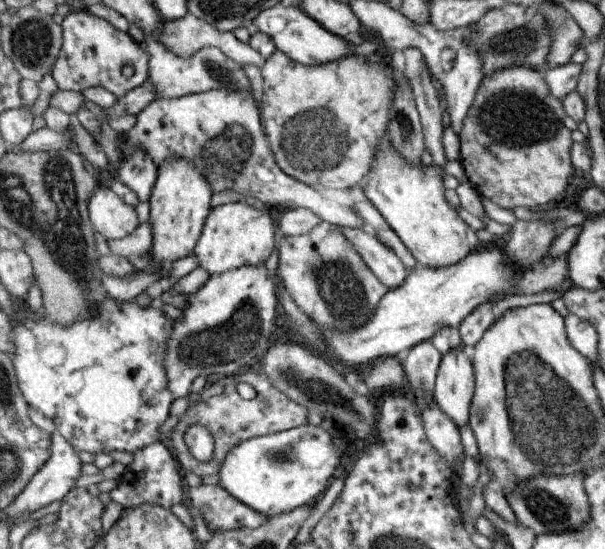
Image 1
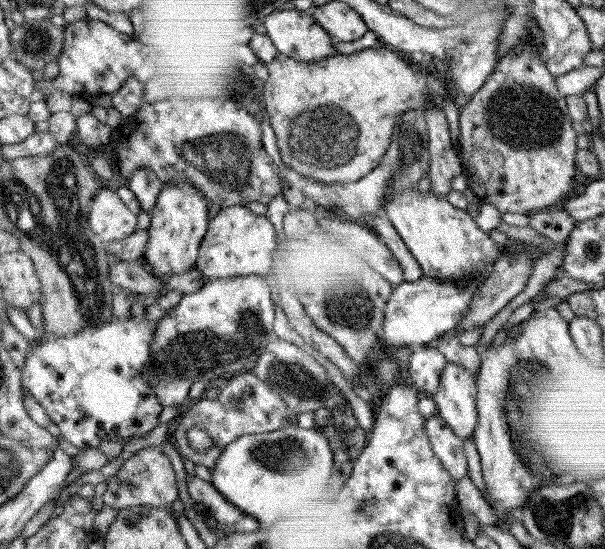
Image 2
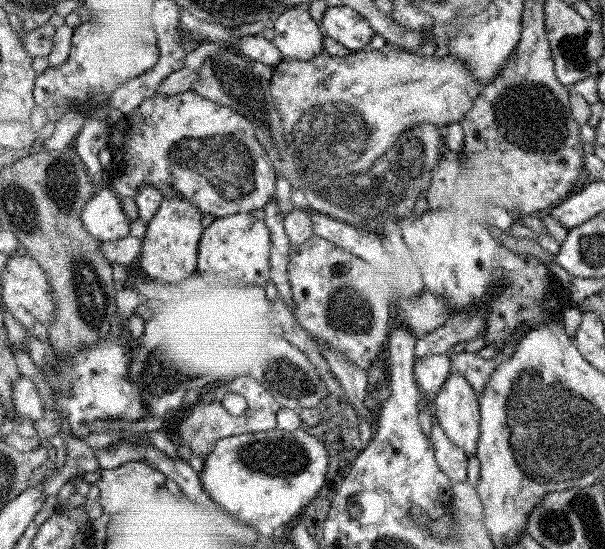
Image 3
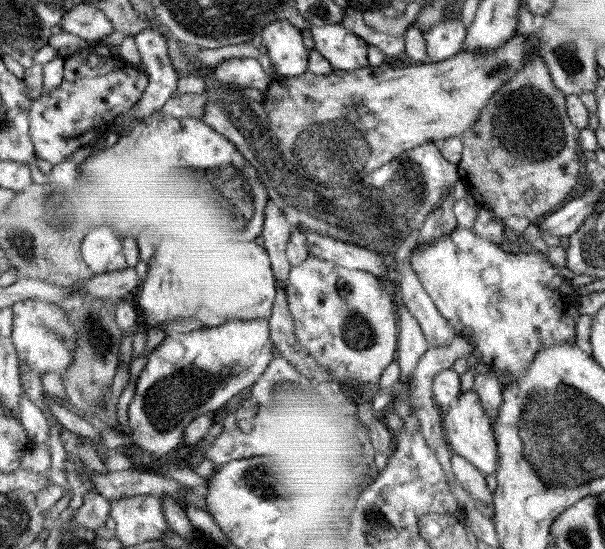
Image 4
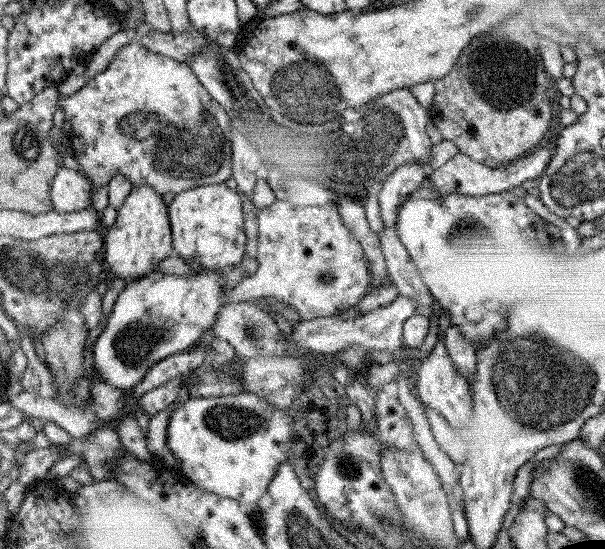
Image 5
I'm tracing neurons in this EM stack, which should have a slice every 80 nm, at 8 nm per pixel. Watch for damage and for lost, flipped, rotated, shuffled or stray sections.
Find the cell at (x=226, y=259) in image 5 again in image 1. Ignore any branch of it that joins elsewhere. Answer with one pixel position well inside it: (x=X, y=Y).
(x=237, y=235)

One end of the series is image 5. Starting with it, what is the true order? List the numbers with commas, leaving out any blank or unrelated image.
5, 4, 3, 2, 1

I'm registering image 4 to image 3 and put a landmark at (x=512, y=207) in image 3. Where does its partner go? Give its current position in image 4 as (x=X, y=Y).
(x=512, y=213)

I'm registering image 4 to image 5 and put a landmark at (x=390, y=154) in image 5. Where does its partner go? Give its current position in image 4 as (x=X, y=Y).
(x=419, y=214)

